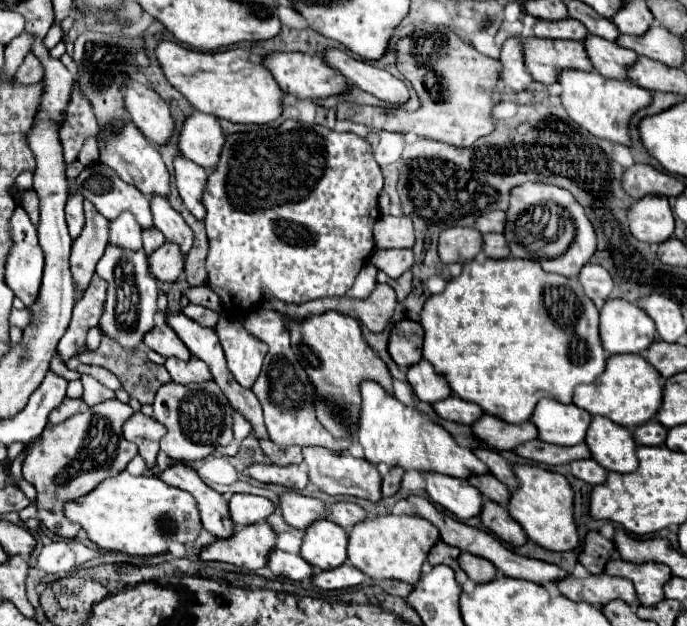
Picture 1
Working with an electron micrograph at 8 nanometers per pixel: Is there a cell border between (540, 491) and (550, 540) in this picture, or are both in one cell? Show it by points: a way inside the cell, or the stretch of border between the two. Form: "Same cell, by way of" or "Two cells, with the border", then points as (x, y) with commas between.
Same cell, by way of (551, 524)

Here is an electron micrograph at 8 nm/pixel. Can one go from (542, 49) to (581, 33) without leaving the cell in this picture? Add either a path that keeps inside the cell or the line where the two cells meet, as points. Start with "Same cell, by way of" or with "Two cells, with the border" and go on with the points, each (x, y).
Two cells, with the border (533, 36), (537, 38), (546, 38), (550, 41), (570, 40), (584, 42)

